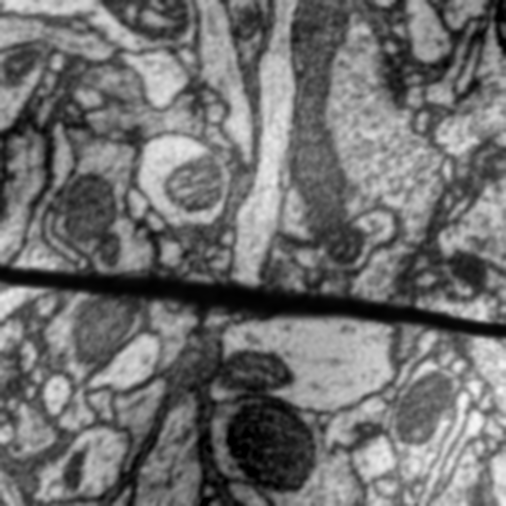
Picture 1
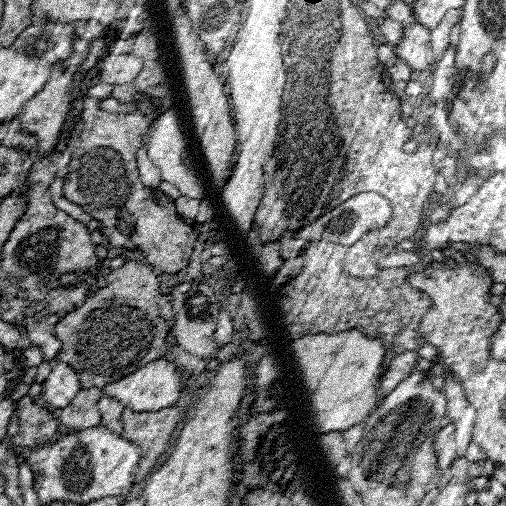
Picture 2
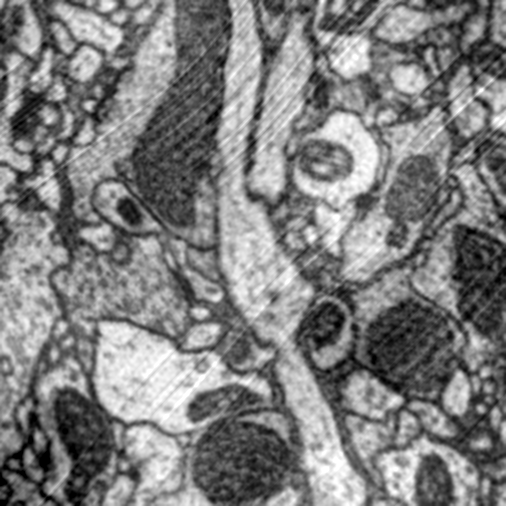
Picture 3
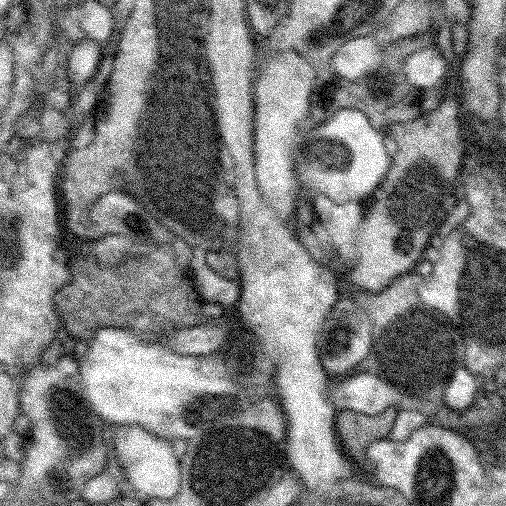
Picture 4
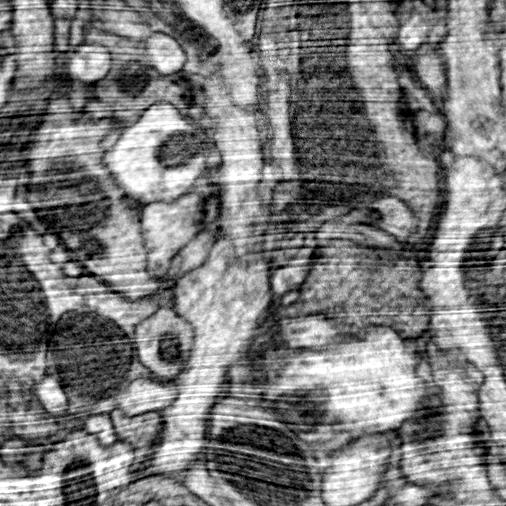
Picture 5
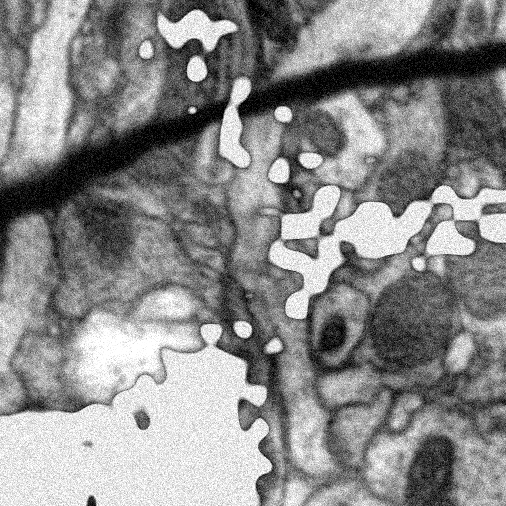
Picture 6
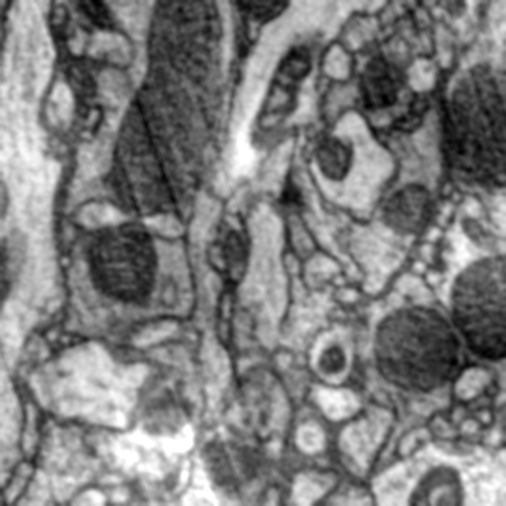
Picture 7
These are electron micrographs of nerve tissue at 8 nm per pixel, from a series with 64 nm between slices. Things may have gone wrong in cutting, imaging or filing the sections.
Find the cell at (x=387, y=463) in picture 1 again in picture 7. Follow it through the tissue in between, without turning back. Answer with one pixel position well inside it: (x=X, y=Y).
(x=90, y=500)

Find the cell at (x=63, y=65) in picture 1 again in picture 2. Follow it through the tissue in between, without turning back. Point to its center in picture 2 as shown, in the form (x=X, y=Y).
(x=89, y=31)

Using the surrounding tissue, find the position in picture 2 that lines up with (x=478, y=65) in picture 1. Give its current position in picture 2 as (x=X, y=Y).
(x=458, y=56)

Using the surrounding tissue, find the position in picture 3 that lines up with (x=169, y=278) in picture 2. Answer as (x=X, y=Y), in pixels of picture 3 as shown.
(x=360, y=286)

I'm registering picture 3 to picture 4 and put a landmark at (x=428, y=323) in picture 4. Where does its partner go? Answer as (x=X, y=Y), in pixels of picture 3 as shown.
(x=423, y=316)

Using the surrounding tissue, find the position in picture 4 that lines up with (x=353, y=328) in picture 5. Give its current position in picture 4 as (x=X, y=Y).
(x=142, y=335)

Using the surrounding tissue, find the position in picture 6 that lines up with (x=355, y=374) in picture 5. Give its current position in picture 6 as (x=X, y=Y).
(x=144, y=351)

